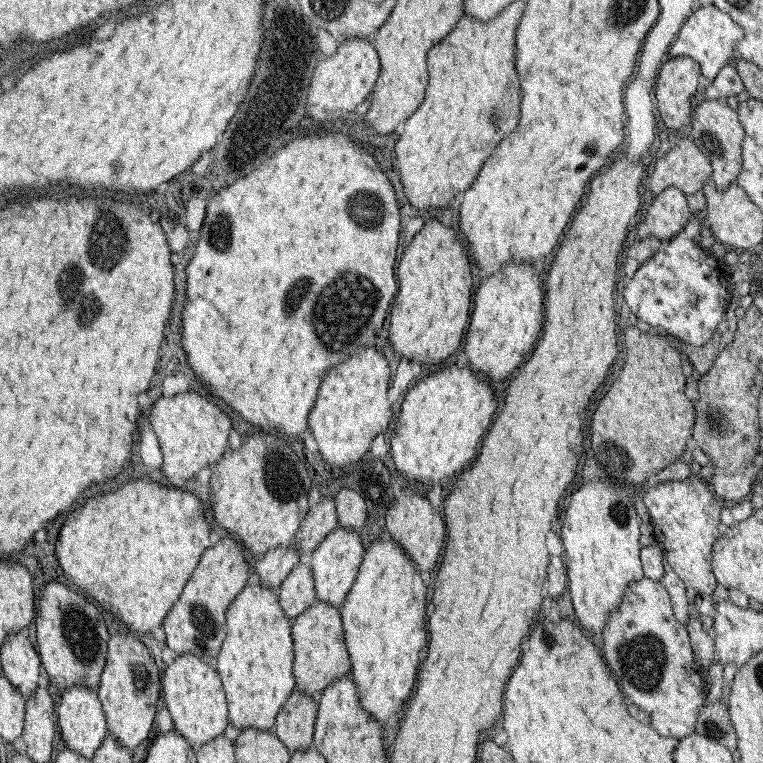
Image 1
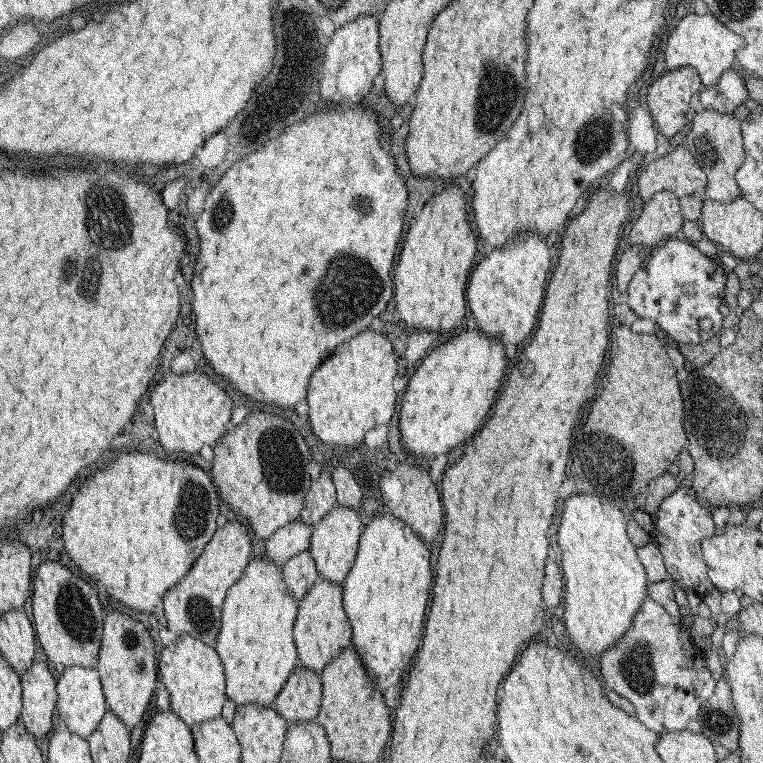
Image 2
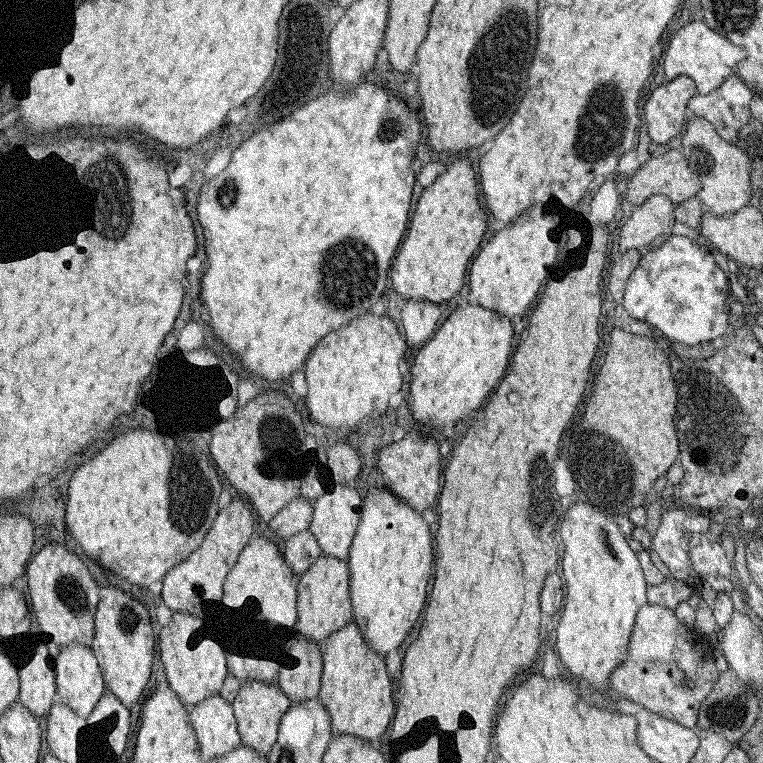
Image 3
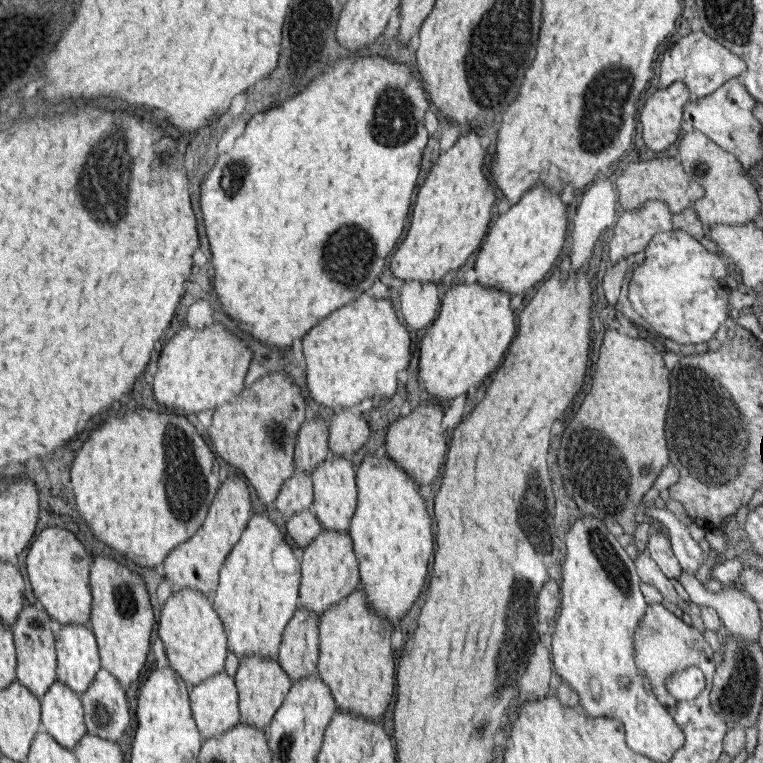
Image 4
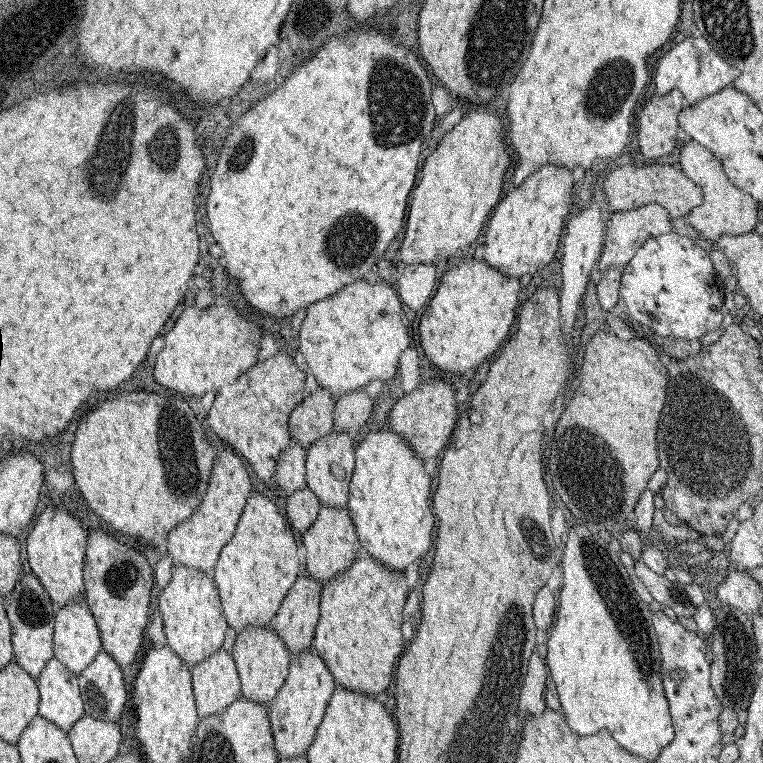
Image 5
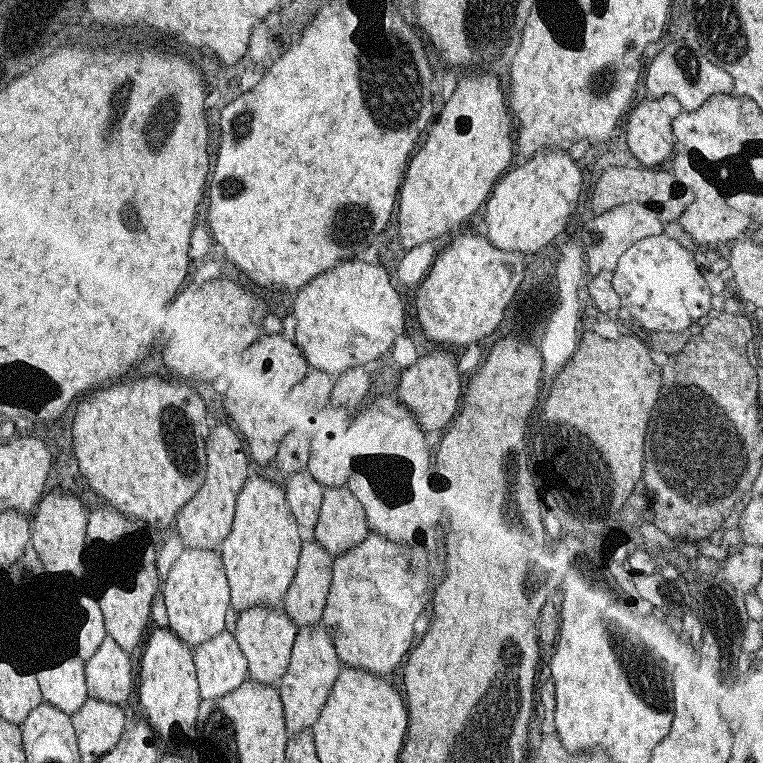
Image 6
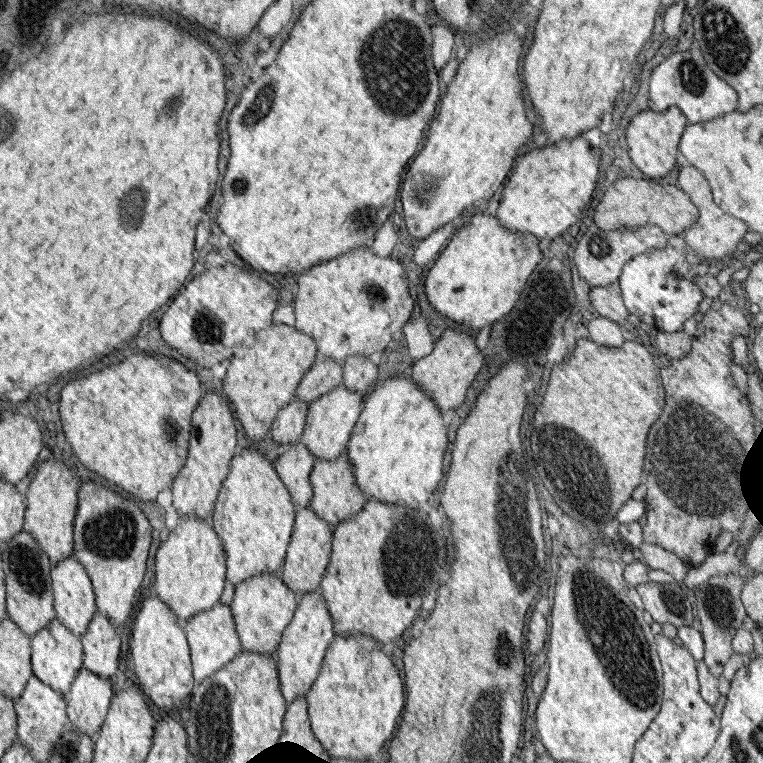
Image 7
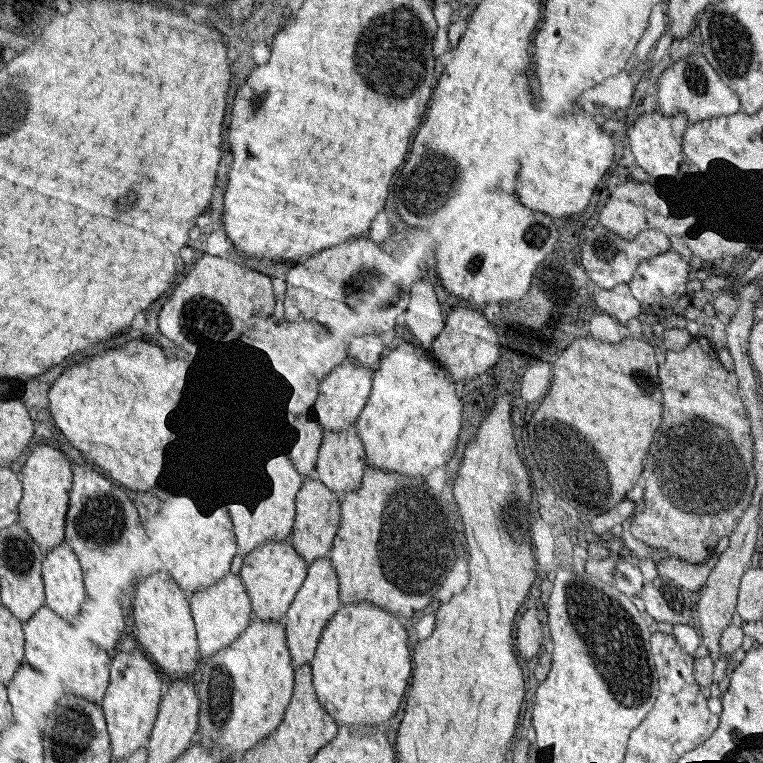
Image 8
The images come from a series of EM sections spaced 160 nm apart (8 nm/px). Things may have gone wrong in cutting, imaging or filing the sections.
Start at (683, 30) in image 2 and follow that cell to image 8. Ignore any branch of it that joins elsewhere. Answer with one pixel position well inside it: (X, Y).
(690, 85)

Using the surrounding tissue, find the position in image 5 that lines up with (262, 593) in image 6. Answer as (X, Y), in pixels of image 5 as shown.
(256, 589)

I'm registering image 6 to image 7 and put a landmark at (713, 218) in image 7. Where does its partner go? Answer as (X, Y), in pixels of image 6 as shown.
(707, 214)

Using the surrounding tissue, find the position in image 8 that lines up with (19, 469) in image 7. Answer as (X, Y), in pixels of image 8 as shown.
(14, 475)

